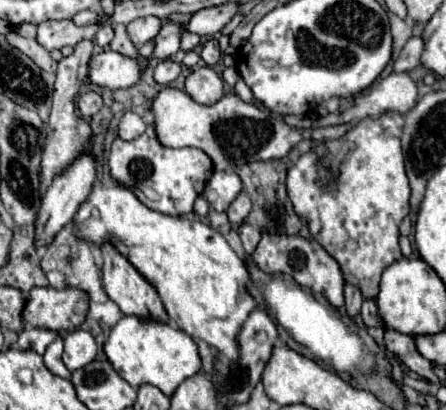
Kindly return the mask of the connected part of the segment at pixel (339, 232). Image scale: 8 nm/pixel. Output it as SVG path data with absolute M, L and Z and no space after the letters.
M382 114L372 122L364 118L354 128L352 152L340 154L346 162L340 164L338 176L334 176L334 168L330 166L336 154L308 152L298 158L286 176L286 190L294 212L306 218L312 240L338 262L346 284L356 286L364 300L376 300L384 268L402 258L398 226L410 212L410 186L400 148L402 126L402 114Z

